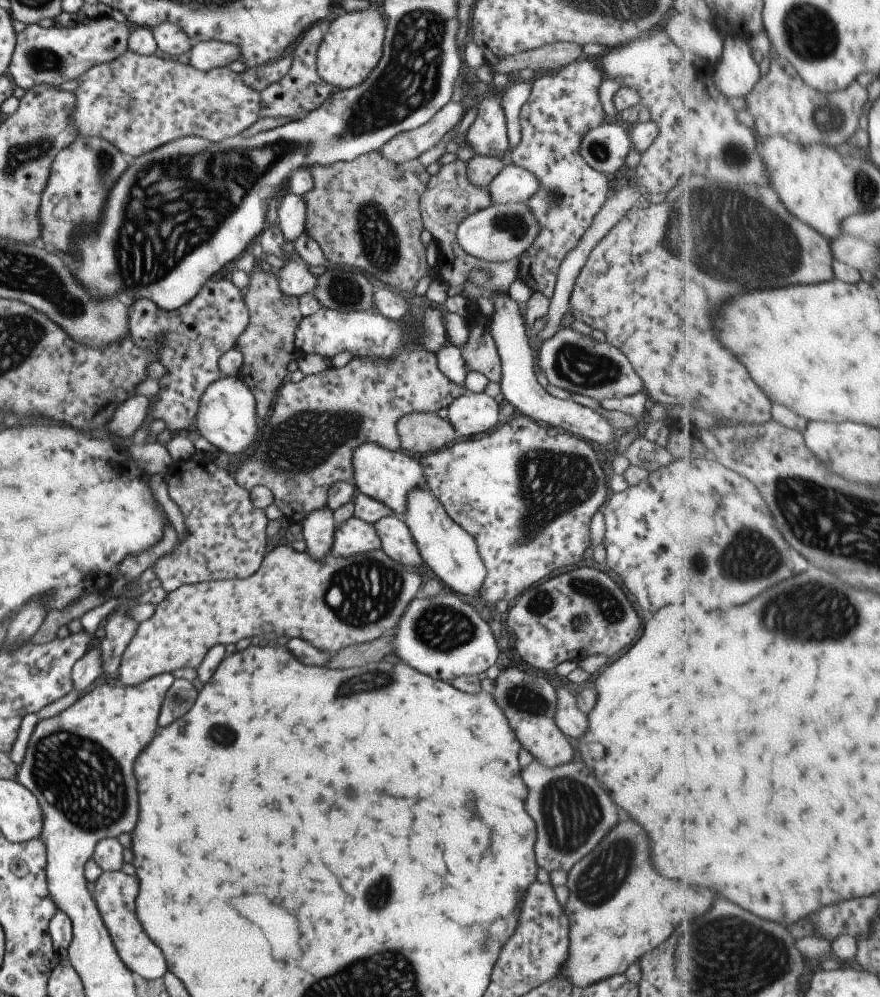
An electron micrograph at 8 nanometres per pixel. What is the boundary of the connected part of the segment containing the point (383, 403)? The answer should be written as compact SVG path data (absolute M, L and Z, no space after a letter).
M411 346L389 360L371 357L353 357L344 366L328 366L320 373L305 375L298 382L288 379L279 386L271 416L259 438L251 446L251 454L245 457L233 474L234 481L250 491L253 486L265 486L279 508L283 522L301 522L312 510L324 509L329 486L337 481L352 480L350 456L362 442L374 442L390 451L397 451L400 444L395 423L412 412L436 413L454 398L467 392L460 384L453 384L439 369L436 356L417 346Z

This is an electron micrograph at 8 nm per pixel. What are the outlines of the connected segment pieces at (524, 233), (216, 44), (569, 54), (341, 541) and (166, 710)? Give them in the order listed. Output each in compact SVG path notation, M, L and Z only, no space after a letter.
M523 203L490 204L487 208L466 216L454 232L458 245L476 259L486 261L508 261L532 245L538 226L535 217Z
M199 41L188 50L188 64L200 71L227 67L240 58L240 46L223 41Z
M565 41L554 42L552 46L537 47L523 51L513 56L504 57L496 65L488 66L491 74L494 72L507 74L511 70L519 70L526 67L535 67L539 70L554 72L573 62L582 54L581 45Z
M352 515L336 524L332 536L330 553L336 557L360 555L380 548L380 540L373 525Z
M175 679L161 701L157 726L159 728L167 726L169 722L173 722L173 718L177 720L179 716L183 716L193 704L195 696L197 696L197 691L187 679Z

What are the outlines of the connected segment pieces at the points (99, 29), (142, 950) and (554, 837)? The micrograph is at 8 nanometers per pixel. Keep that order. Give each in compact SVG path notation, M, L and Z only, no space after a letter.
M78 16L71 26L43 28L36 24L25 26L16 34L7 74L14 86L25 90L39 85L53 85L69 82L84 73L89 67L108 63L128 48L130 32L122 22L109 17L87 18Z
M102 871L93 882L93 900L106 928L107 934L115 947L119 960L130 970L148 981L161 979L167 970L163 955L153 941L145 934L137 920L135 912L138 882L122 871Z
M533 759L521 768L521 780L527 788L525 812L535 822L535 862L548 873L568 870L591 852L597 842L617 824L615 804L609 800L605 790L599 790L599 782L589 770L573 760L564 765L548 767Z

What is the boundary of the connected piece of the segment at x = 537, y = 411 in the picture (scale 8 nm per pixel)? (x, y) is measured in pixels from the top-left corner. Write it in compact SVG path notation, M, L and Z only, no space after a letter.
M497 293L492 300L493 313L489 318L490 337L500 358L500 395L501 402L507 402L513 406L513 410L529 417L538 424L555 427L557 430L577 434L579 438L585 438L589 442L615 446L612 439L612 429L607 422L592 410L571 399L556 399L549 395L545 388L541 387L533 375L533 362L531 349L525 335L525 323L522 311L518 309L517 303L510 299L505 293Z

